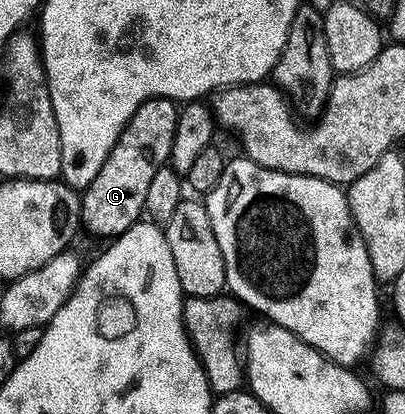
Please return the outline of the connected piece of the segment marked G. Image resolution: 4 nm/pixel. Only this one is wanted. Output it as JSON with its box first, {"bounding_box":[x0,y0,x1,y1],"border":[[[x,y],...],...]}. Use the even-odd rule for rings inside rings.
{"bounding_box":[81,97,180,239],"border":[[[158,97],[145,102],[137,115],[133,115],[121,139],[117,139],[117,147],[107,154],[101,175],[97,175],[82,194],[81,225],[84,230],[88,229],[95,237],[114,239],[144,220],[153,175],[157,175],[159,168],[166,166],[171,159],[180,112],[176,102]]]}

